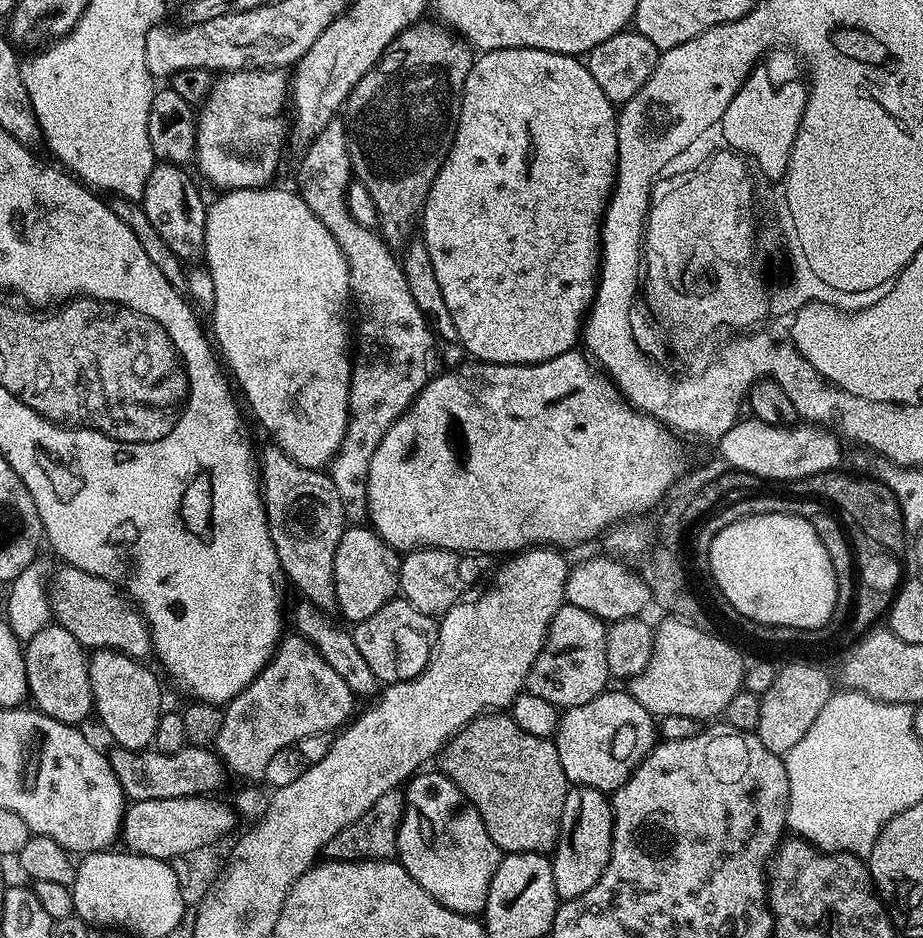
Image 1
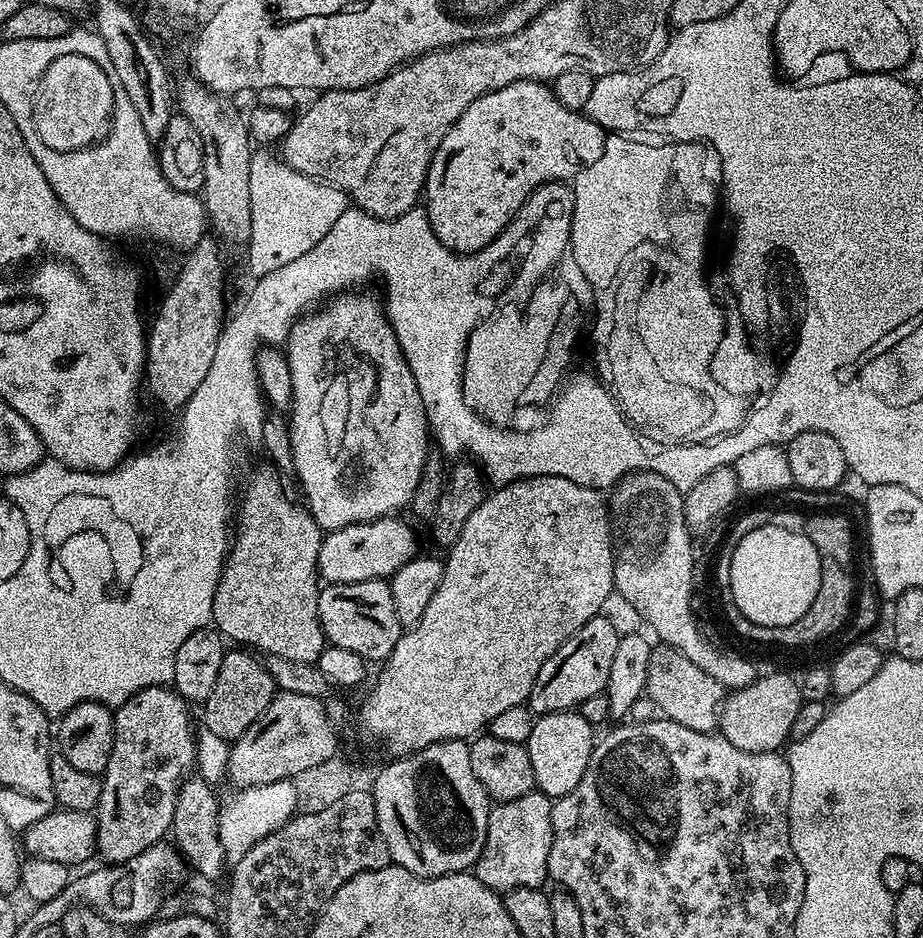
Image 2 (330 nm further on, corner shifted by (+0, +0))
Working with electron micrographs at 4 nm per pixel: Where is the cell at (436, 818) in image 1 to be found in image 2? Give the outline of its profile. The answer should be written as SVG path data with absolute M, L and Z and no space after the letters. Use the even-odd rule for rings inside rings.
M443 740L410 752L391 761L376 772L376 784L371 790L378 818L378 830L392 855L392 863L410 870L416 876L448 876L451 872L466 872L482 854L488 829L490 797L474 778L470 766L470 750L462 740Z

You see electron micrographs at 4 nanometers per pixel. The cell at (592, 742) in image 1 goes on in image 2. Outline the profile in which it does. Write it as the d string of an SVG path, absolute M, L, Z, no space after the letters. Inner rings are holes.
M576 710L551 712L533 719L526 747L530 754L530 766L534 766L534 778L539 791L559 798L570 794L570 790L582 782L582 774L586 774L590 754L597 742L597 737L592 736L592 732L594 726Z

